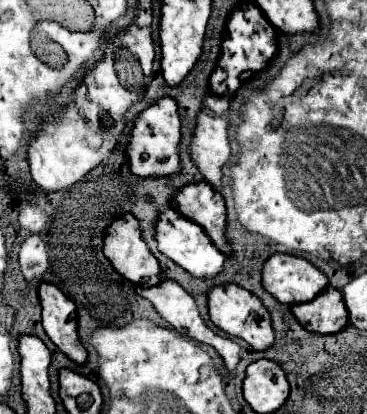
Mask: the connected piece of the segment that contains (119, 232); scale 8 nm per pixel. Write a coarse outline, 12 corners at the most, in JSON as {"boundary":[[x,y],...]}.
{"boundary":[[132,214],[108,228],[104,254],[124,278],[162,282]]}

